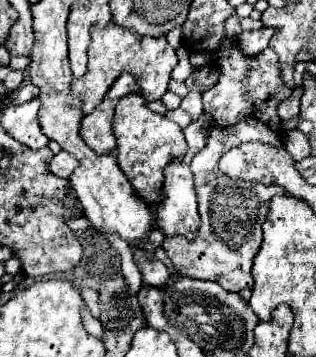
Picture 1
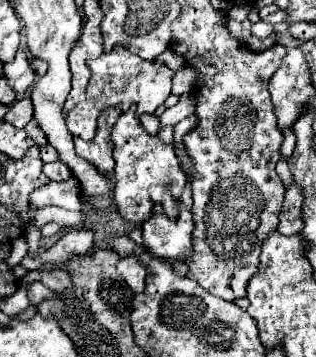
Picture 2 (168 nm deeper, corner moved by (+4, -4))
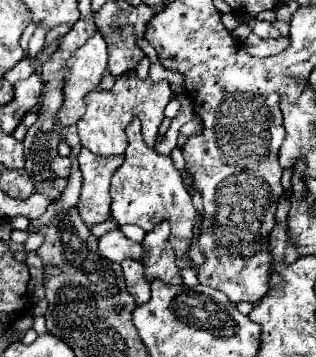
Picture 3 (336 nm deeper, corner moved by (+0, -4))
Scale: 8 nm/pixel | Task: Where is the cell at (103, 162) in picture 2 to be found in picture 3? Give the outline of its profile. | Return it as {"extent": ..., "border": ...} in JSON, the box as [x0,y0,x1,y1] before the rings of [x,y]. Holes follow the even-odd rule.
{"extent":[77,149,123,227],"border":[[[81,149],[79,165],[83,173],[81,197],[77,203],[79,215],[87,227],[99,225],[111,217],[111,195],[109,185],[113,173],[123,165],[121,157],[99,157],[91,155],[91,151]]]}

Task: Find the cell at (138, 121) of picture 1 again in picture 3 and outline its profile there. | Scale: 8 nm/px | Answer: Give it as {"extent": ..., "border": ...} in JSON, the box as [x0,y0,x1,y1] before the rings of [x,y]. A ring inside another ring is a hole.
{"extent":[111,119,197,259],"border":[[[133,119],[127,125],[127,151],[125,161],[119,171],[113,175],[111,183],[111,215],[119,225],[137,225],[143,231],[151,231],[151,227],[167,221],[171,223],[171,243],[177,257],[187,259],[187,251],[191,247],[193,225],[197,219],[197,211],[191,203],[191,195],[187,193],[179,171],[173,167],[171,157],[159,155],[155,149],[149,149],[143,143],[141,123]]]}

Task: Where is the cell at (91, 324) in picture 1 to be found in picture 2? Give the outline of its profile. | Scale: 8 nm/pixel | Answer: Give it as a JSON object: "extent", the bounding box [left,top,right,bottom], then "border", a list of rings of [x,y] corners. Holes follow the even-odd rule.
{"extent":[27,281,54,306],"border":[[[35,281],[28,286],[27,294],[34,306],[40,304],[44,299],[54,296],[54,293],[39,281]]]}

